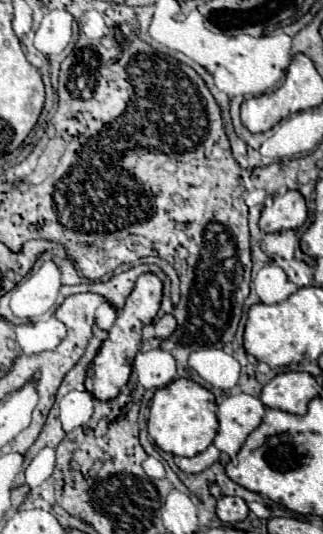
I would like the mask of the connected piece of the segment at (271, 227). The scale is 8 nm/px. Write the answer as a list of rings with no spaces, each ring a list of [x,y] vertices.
[[[287,190],[283,196],[273,198],[273,204],[263,208],[259,228],[261,232],[281,232],[281,230],[297,230],[307,220],[305,198],[297,190]]]

